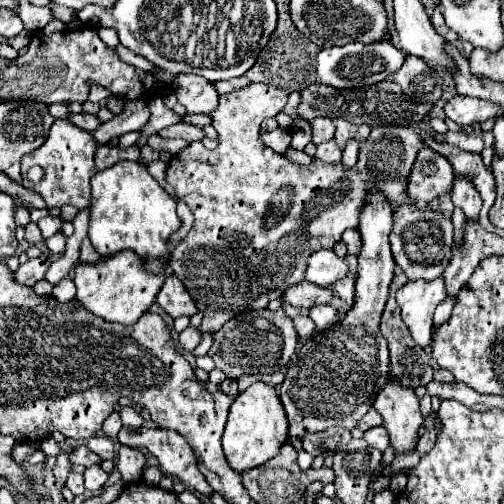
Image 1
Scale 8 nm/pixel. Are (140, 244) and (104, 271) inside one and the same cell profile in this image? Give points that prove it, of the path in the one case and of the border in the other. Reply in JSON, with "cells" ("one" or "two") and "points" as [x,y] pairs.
{"cells":"two","points":[[101,258],[112,258],[114,255],[120,254],[120,251],[132,250],[140,257],[145,270],[149,274],[166,273]]}

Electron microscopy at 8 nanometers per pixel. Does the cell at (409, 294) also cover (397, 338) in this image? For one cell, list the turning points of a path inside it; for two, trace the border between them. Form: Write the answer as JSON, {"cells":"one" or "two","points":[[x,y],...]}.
{"cells":"two","points":[[409,280],[396,293],[396,301],[400,306],[403,322],[408,326],[412,334],[412,339],[420,347],[430,349]]}

